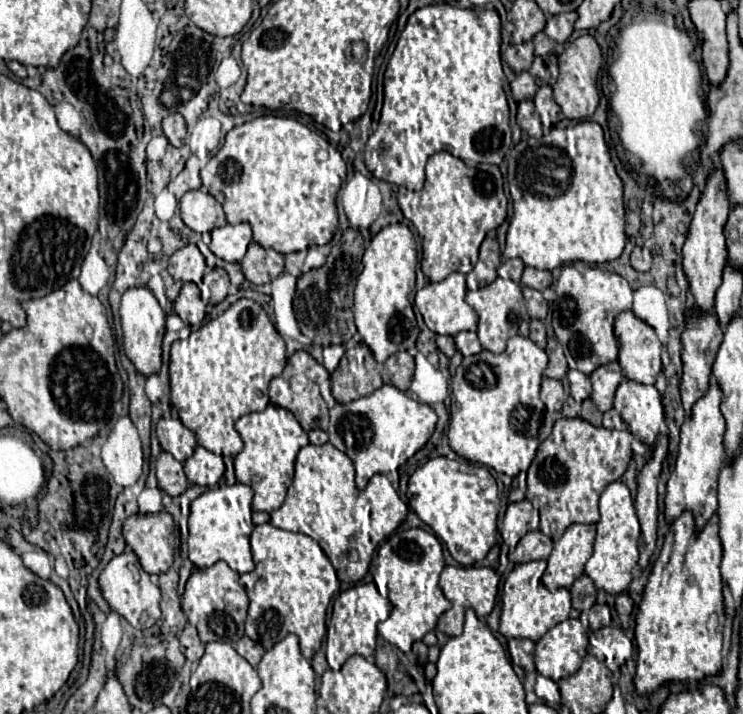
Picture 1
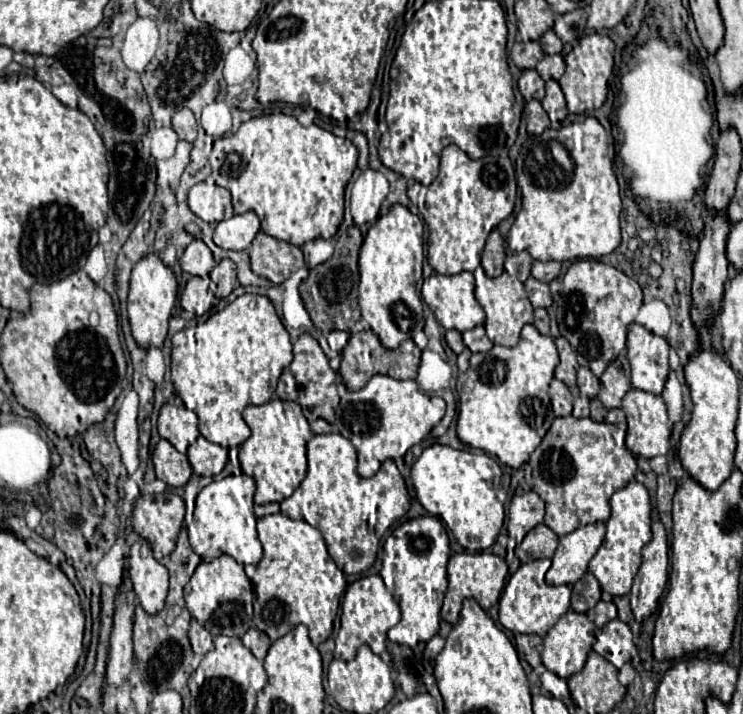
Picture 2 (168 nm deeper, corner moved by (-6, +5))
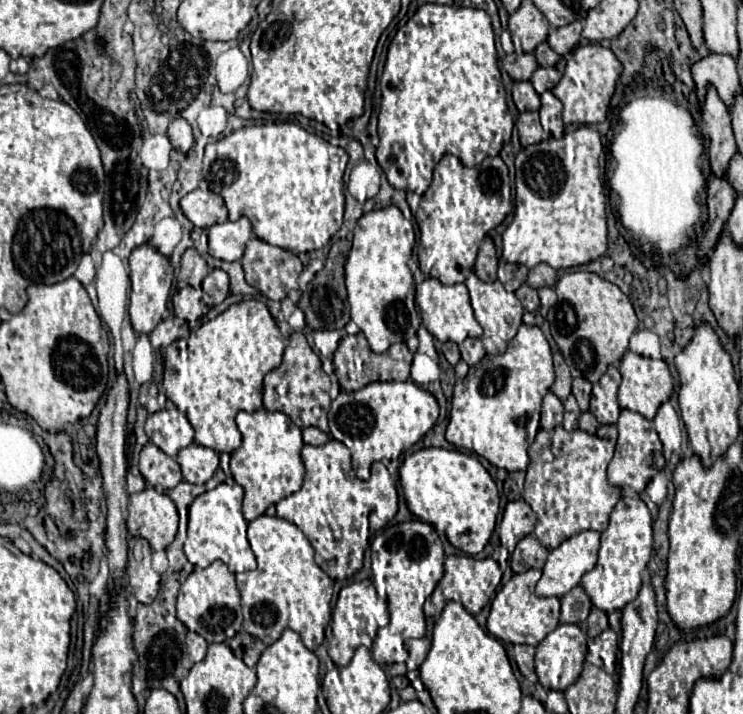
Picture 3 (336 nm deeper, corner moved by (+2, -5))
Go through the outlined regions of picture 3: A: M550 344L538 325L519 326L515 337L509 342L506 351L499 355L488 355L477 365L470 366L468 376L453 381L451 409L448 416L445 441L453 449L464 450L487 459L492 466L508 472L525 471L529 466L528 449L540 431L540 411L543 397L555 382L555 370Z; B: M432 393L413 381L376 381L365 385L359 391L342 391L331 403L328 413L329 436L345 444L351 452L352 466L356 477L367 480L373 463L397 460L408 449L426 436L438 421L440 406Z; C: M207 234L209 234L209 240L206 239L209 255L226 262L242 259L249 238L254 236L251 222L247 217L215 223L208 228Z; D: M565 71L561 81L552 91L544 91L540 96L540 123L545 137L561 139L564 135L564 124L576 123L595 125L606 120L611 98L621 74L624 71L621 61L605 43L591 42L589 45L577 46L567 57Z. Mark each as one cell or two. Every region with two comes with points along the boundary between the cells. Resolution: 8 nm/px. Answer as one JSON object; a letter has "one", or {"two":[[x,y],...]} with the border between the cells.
{"A":"one","B":"one","C":"one","D":{"two":[[552,91],[562,105],[561,119],[564,123]]}}

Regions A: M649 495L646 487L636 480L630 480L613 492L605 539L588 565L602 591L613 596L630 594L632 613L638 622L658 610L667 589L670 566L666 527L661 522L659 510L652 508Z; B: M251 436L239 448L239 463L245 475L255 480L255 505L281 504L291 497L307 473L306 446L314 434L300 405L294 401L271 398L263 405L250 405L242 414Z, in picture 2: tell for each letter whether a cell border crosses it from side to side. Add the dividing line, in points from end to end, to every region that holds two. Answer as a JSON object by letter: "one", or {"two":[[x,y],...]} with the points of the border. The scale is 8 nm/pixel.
{"A":{"two":[[652,508],[650,510],[651,537],[641,549],[641,561],[634,576],[630,593]]},"B":"one"}

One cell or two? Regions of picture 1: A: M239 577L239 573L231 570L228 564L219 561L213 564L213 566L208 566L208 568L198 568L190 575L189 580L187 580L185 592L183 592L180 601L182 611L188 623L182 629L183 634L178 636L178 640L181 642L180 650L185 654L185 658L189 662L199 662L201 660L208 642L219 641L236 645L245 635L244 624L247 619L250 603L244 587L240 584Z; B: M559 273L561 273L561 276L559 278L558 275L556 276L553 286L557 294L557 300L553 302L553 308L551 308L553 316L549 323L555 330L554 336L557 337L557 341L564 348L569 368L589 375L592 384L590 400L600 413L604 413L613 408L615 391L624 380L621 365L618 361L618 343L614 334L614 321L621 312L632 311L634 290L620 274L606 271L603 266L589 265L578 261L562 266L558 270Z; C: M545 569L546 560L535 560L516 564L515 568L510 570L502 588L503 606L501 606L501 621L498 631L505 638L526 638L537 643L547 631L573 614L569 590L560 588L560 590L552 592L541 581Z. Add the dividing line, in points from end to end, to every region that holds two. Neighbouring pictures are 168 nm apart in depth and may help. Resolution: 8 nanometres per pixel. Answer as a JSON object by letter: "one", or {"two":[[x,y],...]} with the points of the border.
{"A":{"two":[[187,623],[195,626],[198,638],[205,645]]},"B":{"two":[[617,361],[609,361],[599,365],[589,375]]},"C":"one"}

